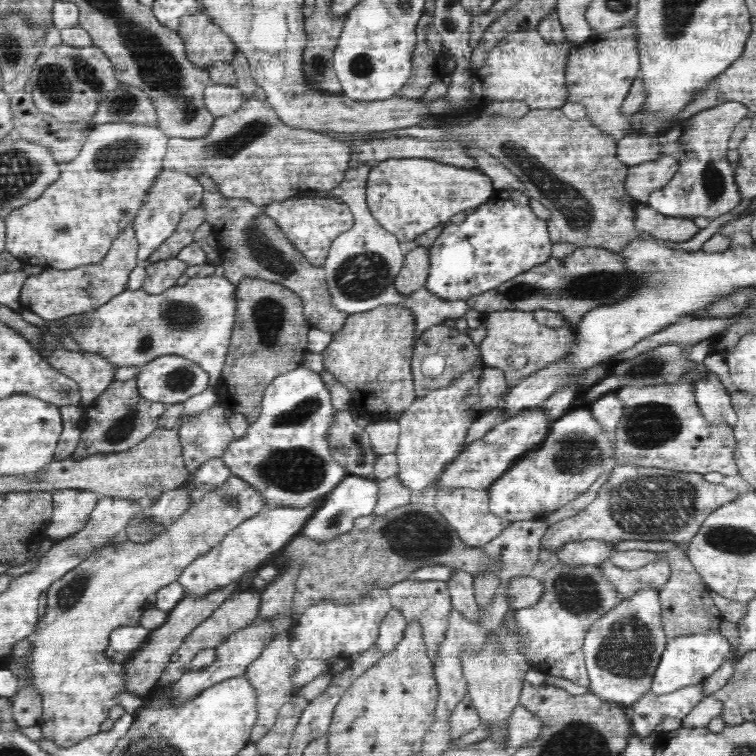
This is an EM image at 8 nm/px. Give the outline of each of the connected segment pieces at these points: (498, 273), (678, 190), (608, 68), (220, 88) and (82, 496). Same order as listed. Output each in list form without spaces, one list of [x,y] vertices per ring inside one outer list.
[[[496,190],[490,198],[475,208],[474,213],[458,224],[448,222],[432,244],[429,275],[425,284],[428,291],[444,300],[468,300],[496,288],[514,276],[530,270],[533,266],[548,262],[553,243],[545,220],[540,220],[530,206],[531,198],[518,190]]]
[[[736,101],[723,102],[661,134],[658,143],[662,147],[662,156],[674,157],[679,167],[674,178],[650,195],[646,204],[666,216],[692,219],[698,216],[713,219],[733,211],[742,198],[736,187],[736,166],[727,160],[727,153],[731,135],[748,116],[751,114],[746,105]]]
[[[635,21],[613,31],[592,34],[586,42],[568,54],[566,62],[566,103],[580,103],[586,107],[586,119],[598,131],[620,141],[631,134],[631,118],[620,113],[620,107],[630,90],[632,81],[639,76],[640,59],[635,37]]]
[[[210,83],[205,88],[205,105],[212,117],[232,115],[238,111],[246,98],[242,96],[237,85]]]
[[[60,489],[51,493],[53,515],[44,535],[51,539],[62,539],[80,532],[101,497],[94,491],[82,489]]]

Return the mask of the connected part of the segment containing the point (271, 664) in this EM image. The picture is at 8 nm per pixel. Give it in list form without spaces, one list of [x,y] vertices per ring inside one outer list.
[[[282,632],[277,635],[269,645],[264,647],[261,656],[254,660],[245,670],[249,683],[255,688],[257,719],[256,725],[252,728],[251,742],[257,744],[260,738],[264,738],[273,728],[278,716],[278,711],[287,702],[290,702],[298,695],[298,688],[293,688],[291,684],[291,675],[296,672],[298,661],[294,659],[290,648],[290,636],[288,632]]]

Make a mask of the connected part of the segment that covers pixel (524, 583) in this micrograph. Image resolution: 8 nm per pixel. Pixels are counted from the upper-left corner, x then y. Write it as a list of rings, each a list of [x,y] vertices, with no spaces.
[[[532,576],[512,577],[507,590],[509,609],[514,611],[534,607],[544,594],[543,582]]]

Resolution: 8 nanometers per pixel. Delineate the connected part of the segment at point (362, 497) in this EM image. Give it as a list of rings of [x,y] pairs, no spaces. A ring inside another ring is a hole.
[[[348,474],[330,494],[327,494],[314,511],[299,534],[314,541],[334,540],[341,534],[354,528],[354,519],[368,516],[374,512],[377,505],[378,483],[376,479]]]

